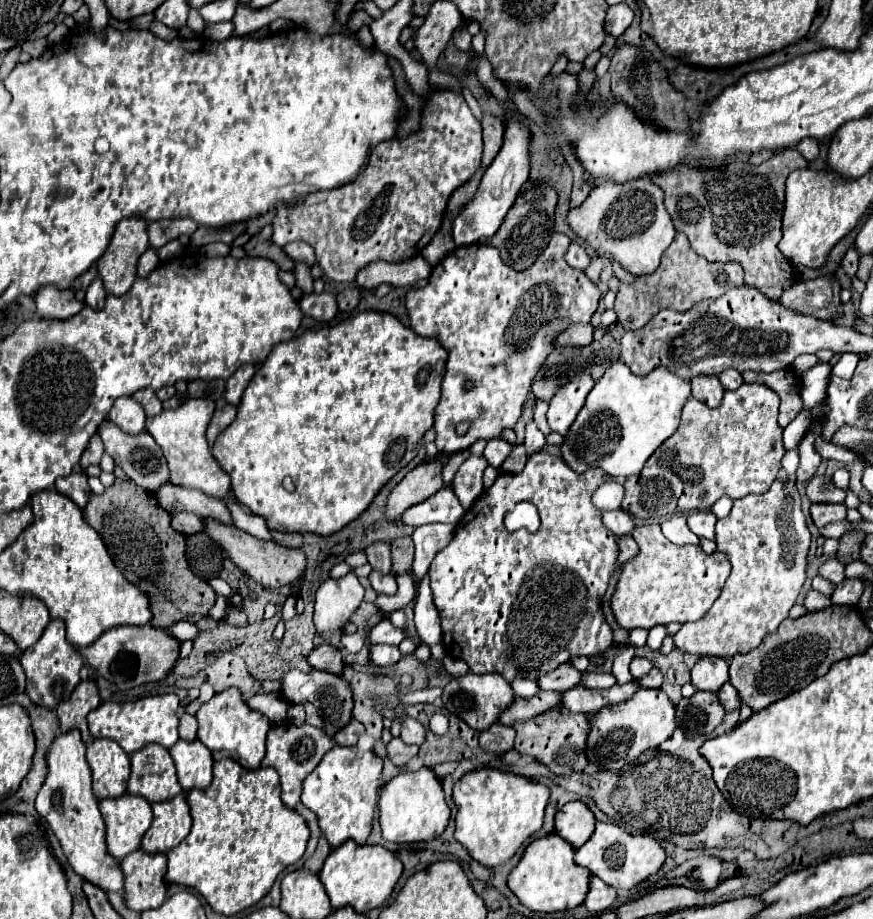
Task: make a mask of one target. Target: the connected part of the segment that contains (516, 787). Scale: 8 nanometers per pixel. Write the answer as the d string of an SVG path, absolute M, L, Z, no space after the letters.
M490 767L474 769L462 775L452 789L452 801L456 805L454 837L468 849L474 861L486 867L498 867L542 827L548 795L550 791L546 785L526 777Z

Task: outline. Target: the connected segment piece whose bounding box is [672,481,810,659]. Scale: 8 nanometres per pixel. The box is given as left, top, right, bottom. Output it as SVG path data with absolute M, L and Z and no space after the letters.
M774 481L766 493L752 493L742 499L736 499L728 517L718 519L716 523L716 543L732 563L732 575L728 577L720 597L714 601L712 609L694 623L684 623L678 633L672 635L674 645L682 651L696 653L700 657L714 655L732 659L738 653L750 653L756 649L762 639L776 631L778 625L788 617L790 607L796 603L796 597L806 579L806 557L810 549L810 531L806 527L804 515L800 511L800 495L796 483L792 481Z

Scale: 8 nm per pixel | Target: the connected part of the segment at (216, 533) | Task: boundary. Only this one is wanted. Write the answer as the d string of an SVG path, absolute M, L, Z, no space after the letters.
M204 517L202 521L204 521L204 531L208 533L208 537L226 551L226 555L232 559L232 563L238 565L246 575L250 575L254 581L258 581L266 589L278 589L282 585L296 583L298 577L302 575L302 571L306 569L306 555L300 549L282 547L274 541L262 541L262 539L238 529L236 525L226 525L212 517Z

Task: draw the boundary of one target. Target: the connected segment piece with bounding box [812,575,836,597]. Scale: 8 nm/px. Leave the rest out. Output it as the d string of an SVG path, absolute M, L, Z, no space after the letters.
M816 575L814 577L814 581L812 581L812 587L816 589L816 591L820 591L820 593L824 593L824 595L832 595L834 593L834 583L832 581L828 581L828 579L824 579L824 577L820 577L820 575Z

